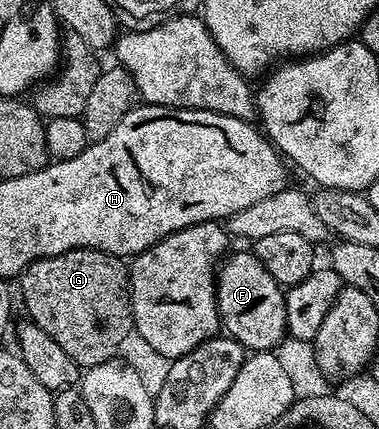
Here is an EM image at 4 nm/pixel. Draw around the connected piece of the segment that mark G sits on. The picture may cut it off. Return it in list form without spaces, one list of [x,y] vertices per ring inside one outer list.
[[[88,247],[81,249],[72,249],[60,255],[53,257],[45,257],[33,261],[26,267],[22,275],[18,276],[19,291],[17,287],[17,295],[23,298],[23,307],[27,310],[26,318],[30,322],[37,324],[41,329],[45,329],[45,333],[49,333],[49,337],[53,337],[53,341],[57,341],[57,345],[61,345],[61,349],[65,349],[65,353],[69,353],[69,357],[73,357],[73,361],[81,369],[92,367],[93,365],[101,365],[105,361],[116,358],[119,354],[119,346],[121,339],[125,337],[133,329],[133,320],[131,317],[131,280],[129,278],[129,267],[126,262],[118,255],[110,255],[104,251],[94,251]]]

